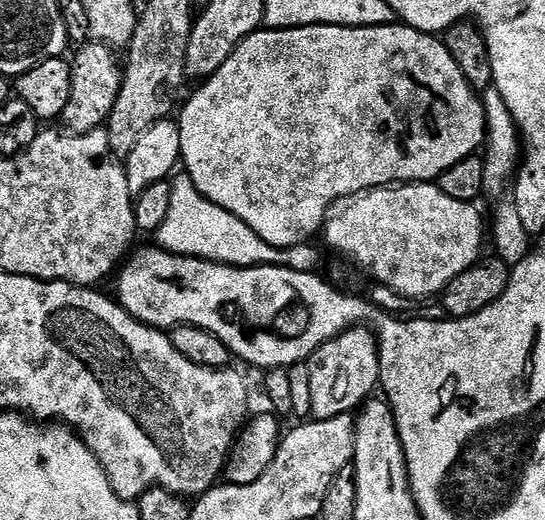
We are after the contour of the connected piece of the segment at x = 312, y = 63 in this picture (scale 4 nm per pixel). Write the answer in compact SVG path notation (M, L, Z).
M320 23L319 25L311 25L310 27L258 29L251 32L243 42L239 43L237 48L231 53L231 57L227 57L227 61L223 61L223 65L219 65L219 69L198 87L201 88L186 101L185 108L183 108L183 103L183 106L180 108L180 111L182 110L181 119L178 118L176 120L177 128L179 129L181 160L185 173L191 177L192 183L199 189L201 195L207 197L213 204L217 204L220 208L227 209L228 212L239 217L257 236L262 237L263 241L266 241L267 244L275 245L276 248L300 246L308 240L306 239L307 237L313 236L316 232L318 234L324 228L325 218L334 203L340 203L342 199L351 199L354 195L360 195L363 191L374 191L376 187L435 181L444 171L451 169L451 165L455 165L455 161L463 161L463 157L478 154L482 150L485 141L485 104L479 98L478 92L474 91L473 86L467 81L467 77L463 77L463 72L460 71L459 65L455 65L455 57L451 57L451 53L447 53L444 42L440 38L423 31L416 31L414 27L404 25L340 27L339 25Z

